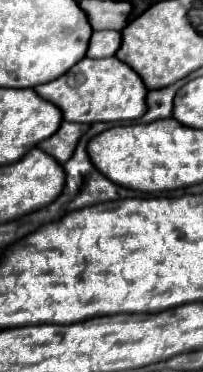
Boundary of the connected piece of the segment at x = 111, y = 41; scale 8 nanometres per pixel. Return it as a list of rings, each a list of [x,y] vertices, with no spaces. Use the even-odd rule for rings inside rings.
[[[99,30],[91,34],[87,56],[91,58],[105,58],[115,56],[115,52],[121,46],[121,34],[115,30]]]

